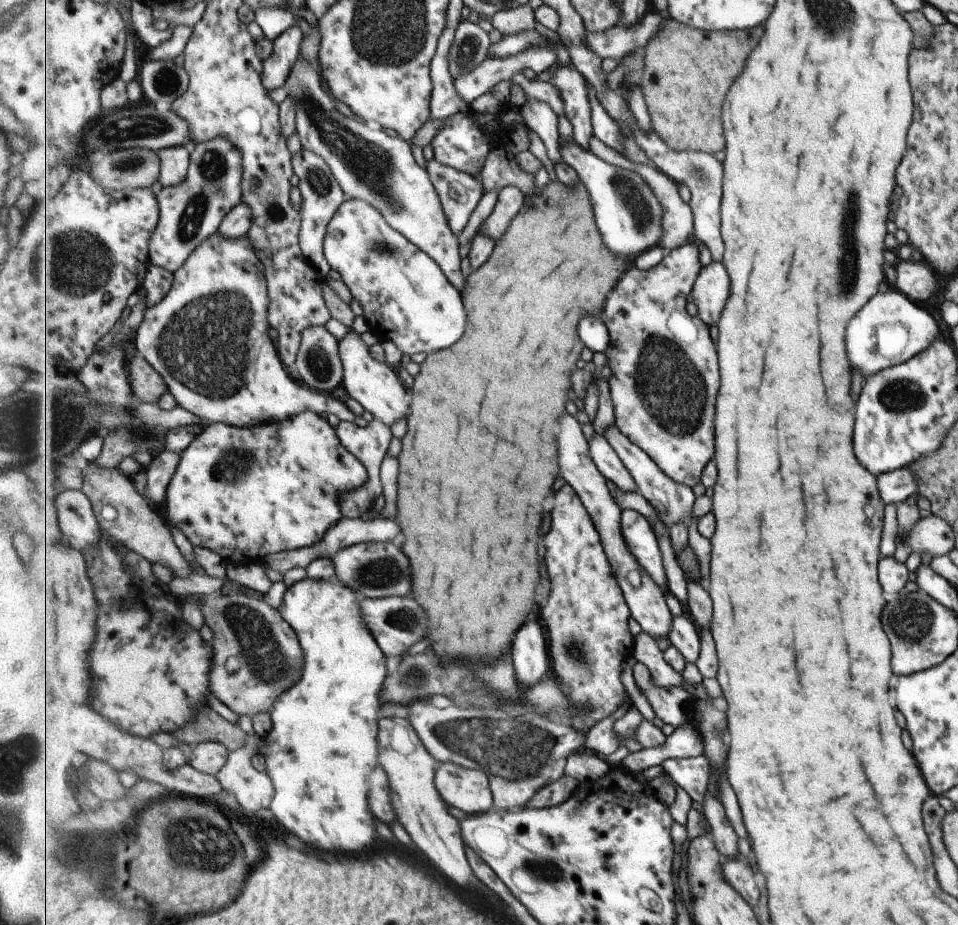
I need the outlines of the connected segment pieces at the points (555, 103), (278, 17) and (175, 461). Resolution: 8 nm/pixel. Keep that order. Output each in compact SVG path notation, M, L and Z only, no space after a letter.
M517 73L511 78L511 83L519 85L525 94L527 94L527 102L533 102L538 100L541 102L547 102L555 114L560 117L565 116L565 100L561 96L561 90L557 86L553 86L551 82L545 80L528 80L523 73Z
M277 8L274 10L257 9L253 11L254 21L261 26L265 37L274 42L278 36L292 26L299 26L303 30L303 36L311 32L311 27L302 17L296 16L291 11Z
M163 449L161 453L155 455L153 464L145 469L148 483L144 498L151 507L165 502L169 483L175 476L176 468L181 464L181 453Z

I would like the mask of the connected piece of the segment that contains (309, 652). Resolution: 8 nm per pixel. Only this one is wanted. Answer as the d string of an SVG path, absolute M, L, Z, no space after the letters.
M305 577L287 588L279 610L297 633L305 652L303 678L287 690L271 709L271 732L266 736L267 771L275 784L271 810L281 826L305 844L323 852L359 854L377 844L375 814L369 804L371 772L379 766L379 710L387 678L387 656L378 638L363 620L361 597L339 578L313 580Z

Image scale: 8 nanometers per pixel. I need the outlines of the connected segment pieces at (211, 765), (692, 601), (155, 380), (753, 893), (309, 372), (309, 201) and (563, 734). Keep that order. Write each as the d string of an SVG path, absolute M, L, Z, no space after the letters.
M201 742L194 746L191 765L197 770L210 774L219 773L230 760L230 749L221 742Z
M684 574L688 591L688 608L700 631L712 628L713 622L713 600L709 596L709 591L701 586L693 576Z
M145 357L135 358L131 362L131 388L134 388L135 398L138 401L157 404L161 396L169 391L167 381L158 369L153 368Z
M742 855L737 858L727 857L723 861L723 872L725 878L729 880L729 884L751 904L758 906L761 898L761 891L755 877L753 868L749 866L749 862Z
M324 326L307 328L302 337L296 360L299 375L312 389L332 394L335 388L343 386L340 341Z
M302 147L299 152L293 154L293 163L294 173L300 180L299 189L302 197L302 205L300 206L300 212L302 213L300 244L302 245L302 251L308 260L319 269L319 272L329 278L333 270L325 253L327 231L331 219L342 207L347 196L338 180L333 176L330 165L322 156Z
M443 696L415 702L408 712L427 750L438 761L483 770L490 776L497 811L525 809L539 790L566 773L567 758L585 746L587 735L574 726L557 724L539 714L525 721L509 716L505 710L463 710Z

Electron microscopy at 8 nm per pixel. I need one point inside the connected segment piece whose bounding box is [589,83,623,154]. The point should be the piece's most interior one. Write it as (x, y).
(606, 129)

